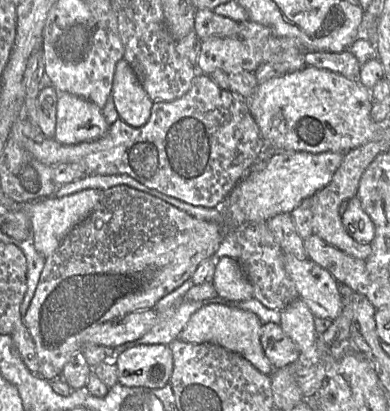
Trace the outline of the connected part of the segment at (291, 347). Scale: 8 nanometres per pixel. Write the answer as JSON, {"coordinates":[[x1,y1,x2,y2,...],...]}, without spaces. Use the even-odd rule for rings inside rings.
{"coordinates":[[263,323,260,329,260,343,274,369,295,363,299,358,298,348,279,324]]}

